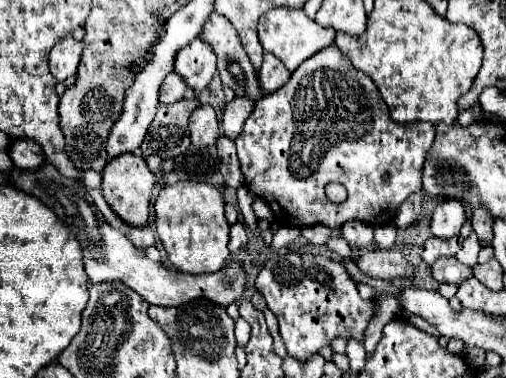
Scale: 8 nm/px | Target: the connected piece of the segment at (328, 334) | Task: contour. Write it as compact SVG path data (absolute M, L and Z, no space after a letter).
M271 253L269 259L265 261L263 269L259 271L255 279L255 289L265 297L267 307L275 313L279 321L279 331L281 337L287 345L287 351L291 357L297 357L301 361L309 359L311 355L319 353L325 345L329 345L335 337L345 337L345 339L357 339L363 341L363 331L373 315L373 301L363 301L359 297L355 281L349 277L343 265L321 257L321 255L311 255L311 253Z

